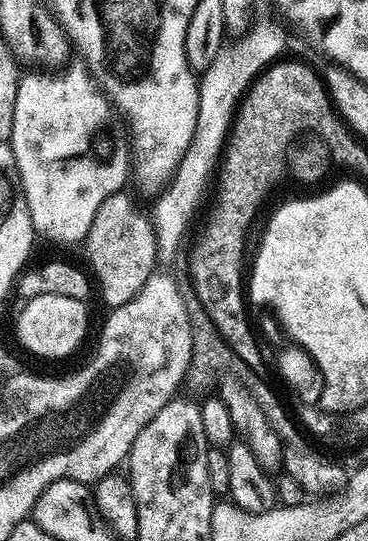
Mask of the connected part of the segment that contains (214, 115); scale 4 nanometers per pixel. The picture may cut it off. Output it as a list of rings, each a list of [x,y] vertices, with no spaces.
[[[282,21],[260,24],[257,22],[243,38],[245,40],[240,47],[235,49],[234,59],[231,60],[226,55],[227,52],[219,52],[216,61],[212,61],[210,68],[201,74],[198,83],[198,120],[194,136],[190,147],[178,163],[178,168],[173,171],[172,178],[161,188],[162,196],[155,201],[154,211],[152,210],[159,264],[166,265],[164,263],[170,263],[177,257],[178,246],[186,239],[190,217],[202,195],[206,178],[209,175],[211,178],[219,166],[238,104],[242,96],[250,90],[251,83],[281,56],[278,54],[286,47],[286,30],[287,24]]]

